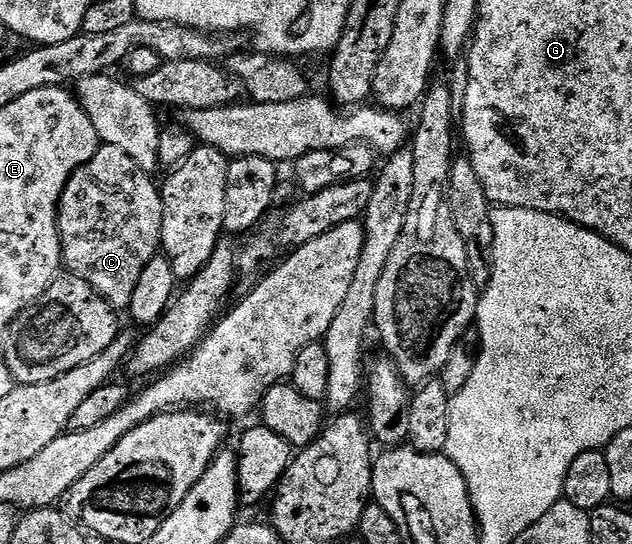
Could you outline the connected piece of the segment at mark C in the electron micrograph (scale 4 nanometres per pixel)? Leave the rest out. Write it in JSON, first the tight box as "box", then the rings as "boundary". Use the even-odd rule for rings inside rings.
{"box":[59,145,164,309],"boundary":[[[100,145],[99,150],[67,181],[59,204],[59,234],[62,236],[66,269],[85,279],[115,309],[130,307],[137,281],[149,260],[162,249],[161,228],[164,226],[164,202],[158,183],[121,148]]]}

